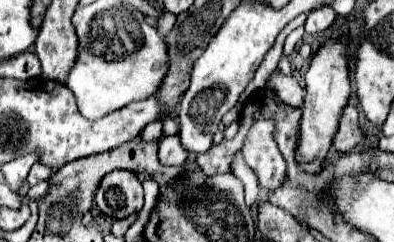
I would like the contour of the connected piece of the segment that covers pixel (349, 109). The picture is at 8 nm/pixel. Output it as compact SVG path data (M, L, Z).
M349 102L341 114L341 120L339 120L339 128L335 132L335 138L333 138L333 146L339 150L339 152L349 152L351 148L355 148L359 142L363 142L365 134L361 132L359 124L357 124L357 108Z

